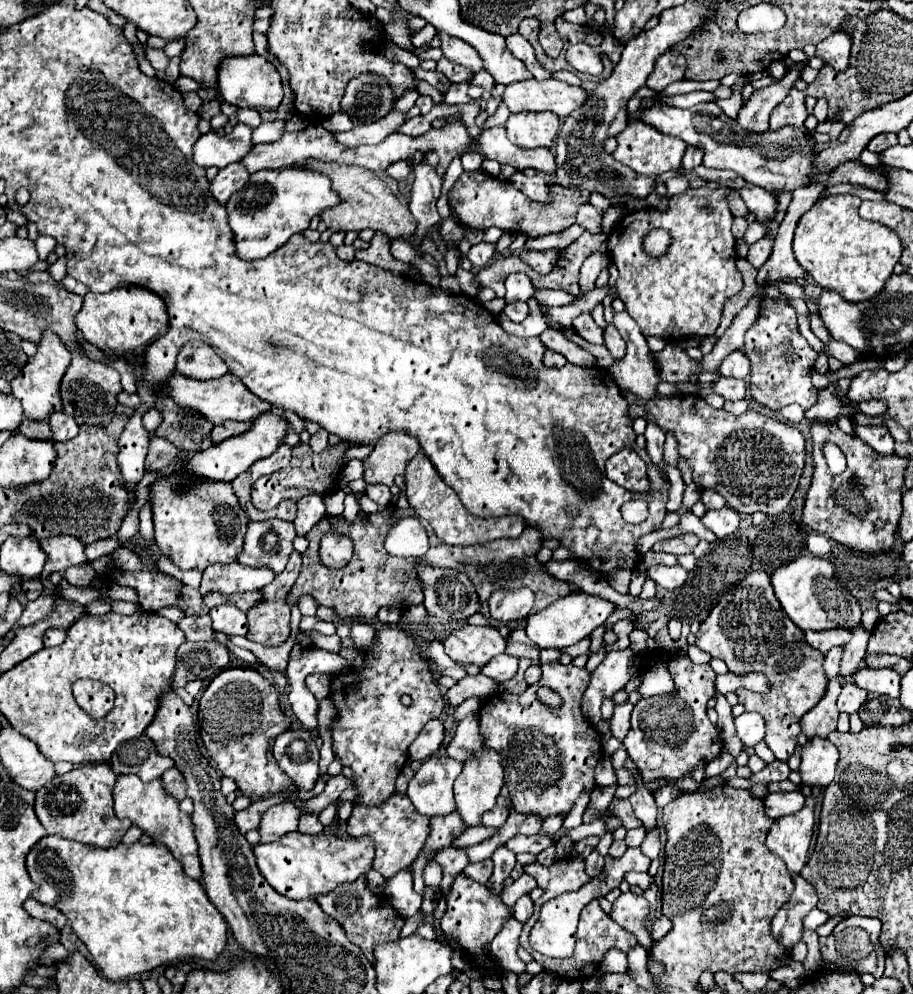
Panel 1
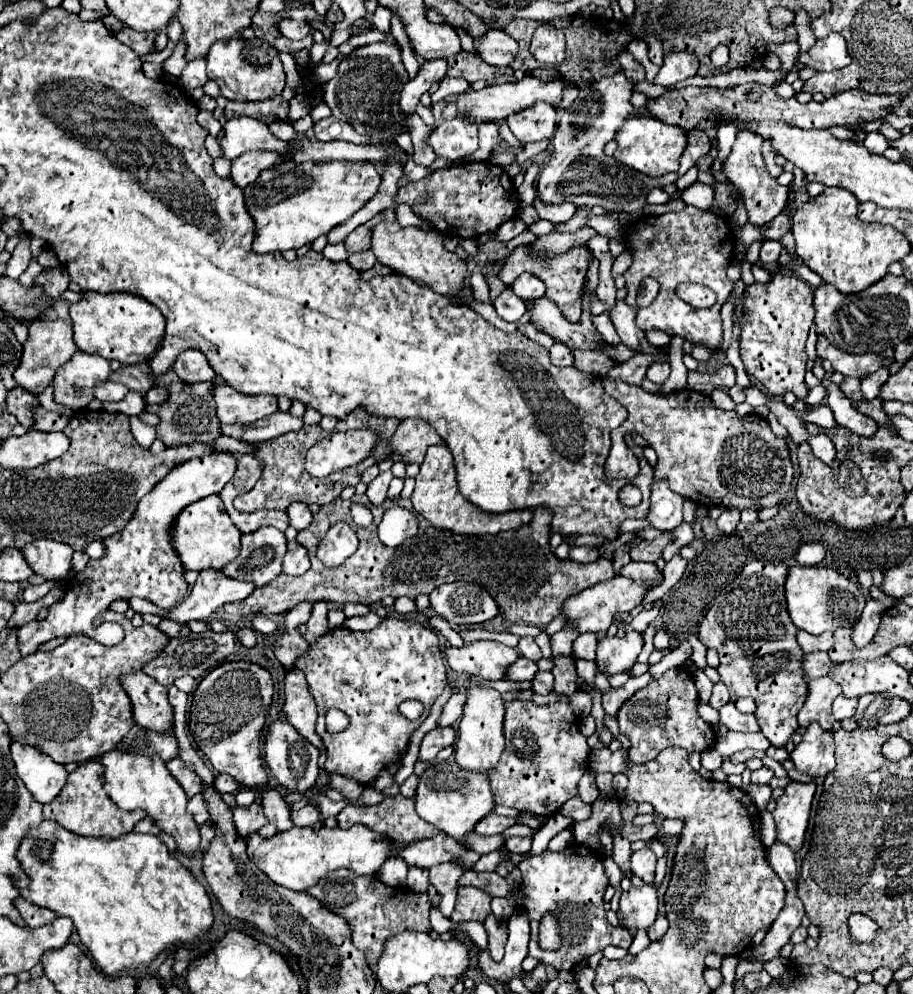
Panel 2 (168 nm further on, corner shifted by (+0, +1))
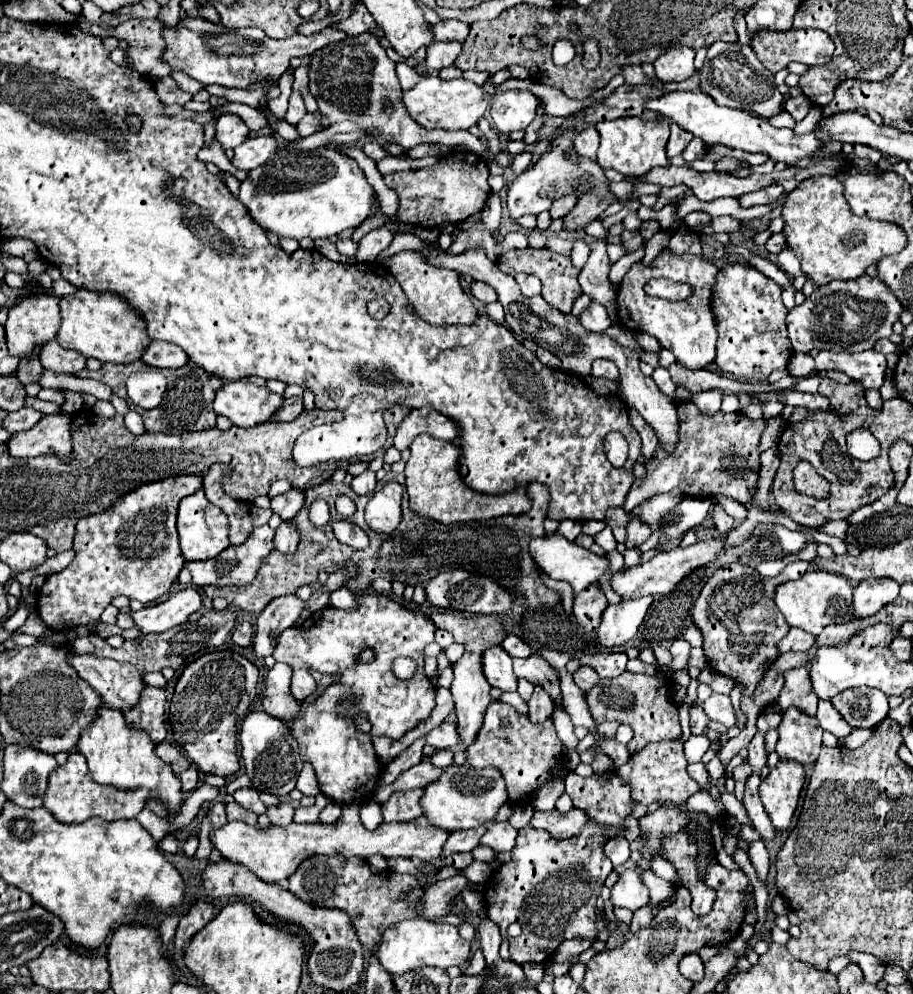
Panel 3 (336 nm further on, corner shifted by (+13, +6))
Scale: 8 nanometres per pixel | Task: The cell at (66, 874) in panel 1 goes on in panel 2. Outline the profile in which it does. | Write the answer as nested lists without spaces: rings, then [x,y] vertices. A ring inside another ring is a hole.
[[[42,821],[40,827],[34,827],[34,831],[24,837],[24,843],[20,843],[18,861],[30,877],[26,891],[20,891],[22,897],[62,917],[70,917],[80,941],[108,977],[116,977],[126,969],[148,967],[162,951],[192,945],[212,929],[214,913],[206,889],[182,861],[168,853],[156,835],[128,833],[118,839],[92,839],[78,837],[58,823]]]

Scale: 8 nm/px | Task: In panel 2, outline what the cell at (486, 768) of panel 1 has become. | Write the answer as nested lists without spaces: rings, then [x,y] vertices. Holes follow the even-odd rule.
[[[482,687],[468,689],[468,701],[464,705],[464,715],[458,723],[458,737],[456,737],[456,751],[454,751],[454,759],[460,765],[460,769],[488,775],[488,771],[496,767],[504,751],[502,719],[504,719],[504,701],[498,691],[482,689]]]

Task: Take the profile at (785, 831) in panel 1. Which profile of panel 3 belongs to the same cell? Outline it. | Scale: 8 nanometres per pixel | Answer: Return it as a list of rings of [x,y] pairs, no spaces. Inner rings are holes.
[[[779,760],[759,786],[761,802],[777,830],[787,830],[797,808],[805,782],[805,768],[799,762]]]

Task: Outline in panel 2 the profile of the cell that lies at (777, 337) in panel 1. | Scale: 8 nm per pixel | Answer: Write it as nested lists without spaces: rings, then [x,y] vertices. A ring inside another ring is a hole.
[[[776,273],[770,283],[752,283],[748,287],[748,295],[744,301],[744,323],[742,323],[742,339],[740,339],[740,357],[746,365],[746,371],[750,379],[768,395],[782,399],[786,391],[792,391],[798,399],[804,399],[808,395],[808,387],[804,383],[806,373],[806,339],[808,329],[814,321],[814,291],[808,283],[804,283],[798,277]]]

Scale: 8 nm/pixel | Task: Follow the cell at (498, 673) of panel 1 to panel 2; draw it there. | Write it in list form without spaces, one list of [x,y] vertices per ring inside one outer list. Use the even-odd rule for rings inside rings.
[[[520,657],[520,659],[516,659],[516,661],[506,669],[504,679],[506,679],[506,681],[530,681],[536,671],[538,671],[538,667],[536,667],[534,661]]]

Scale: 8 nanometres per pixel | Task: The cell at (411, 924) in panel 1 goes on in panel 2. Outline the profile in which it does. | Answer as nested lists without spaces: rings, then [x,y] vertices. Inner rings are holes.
[[[410,867],[410,871],[408,871],[408,885],[410,885],[410,889],[414,889],[416,893],[426,893],[428,887],[430,887],[428,869]]]

